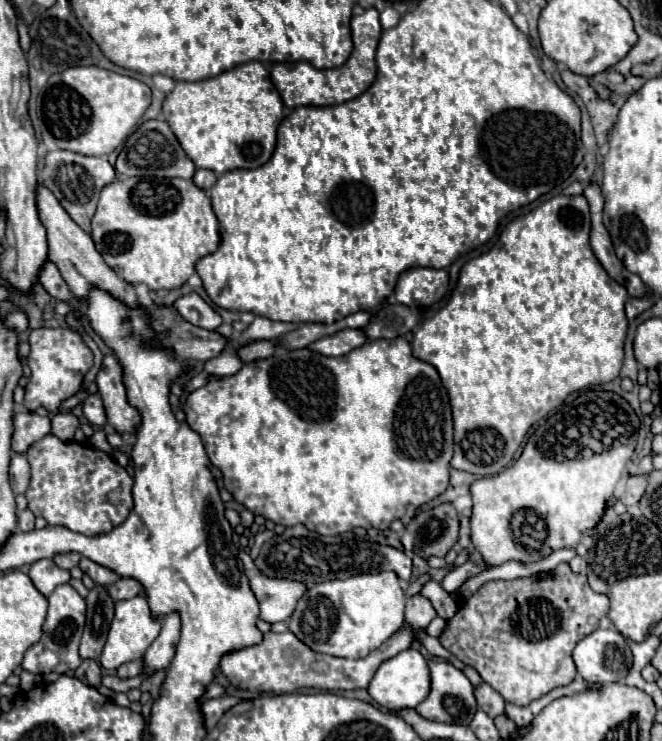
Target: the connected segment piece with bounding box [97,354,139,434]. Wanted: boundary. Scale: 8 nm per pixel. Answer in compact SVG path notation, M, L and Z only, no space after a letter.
M113 354L105 356L97 374L97 386L107 412L107 424L119 434L135 434L139 412L135 412L127 400L127 388L123 388L123 368L119 368L119 360L115 360Z

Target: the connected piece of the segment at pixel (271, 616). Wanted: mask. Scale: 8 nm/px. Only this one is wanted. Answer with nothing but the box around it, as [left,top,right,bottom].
[249,574,305,624]

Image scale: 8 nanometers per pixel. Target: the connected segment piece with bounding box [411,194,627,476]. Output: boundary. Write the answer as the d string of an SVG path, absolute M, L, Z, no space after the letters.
M561 194L561 196L547 200L537 210L515 218L513 222L509 222L505 226L499 240L487 254L469 260L461 268L459 284L453 290L447 306L441 308L439 312L435 312L431 318L423 320L423 324L415 332L413 344L411 344L413 356L435 366L441 376L443 386L449 392L453 422L455 422L455 456L451 460L453 468L475 474L475 476L499 474L513 460L513 454L519 450L527 430L537 420L541 420L547 412L551 412L553 408L563 404L563 400L569 394L591 388L591 386L607 384L619 376L621 362L623 362L623 342L625 342L625 334L627 334L627 318L625 318L625 308L623 308L625 300L627 300L627 290L607 276L607 272L603 270L603 266L591 252L589 232L591 232L591 214L589 214L589 202L585 196L563 196Z

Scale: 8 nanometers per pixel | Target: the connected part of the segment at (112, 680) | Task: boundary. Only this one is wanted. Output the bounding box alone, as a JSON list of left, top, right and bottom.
[101,676,145,692]

